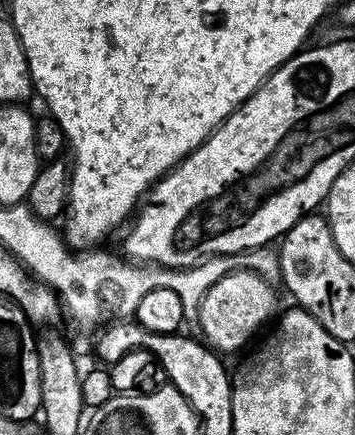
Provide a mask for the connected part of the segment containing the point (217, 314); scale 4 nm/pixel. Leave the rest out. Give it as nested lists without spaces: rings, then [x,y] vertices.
[[[233,268],[202,297],[196,323],[199,329],[201,328],[200,337],[222,355],[233,354],[236,350],[243,349],[256,336],[257,329],[273,313],[278,313],[277,294],[273,287],[275,286],[272,281],[261,277],[253,270]]]

